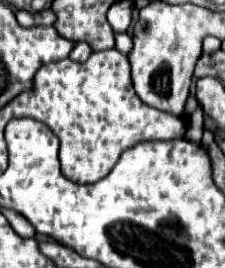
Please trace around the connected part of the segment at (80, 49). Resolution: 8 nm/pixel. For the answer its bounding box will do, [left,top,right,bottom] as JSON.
[69,42,92,62]

